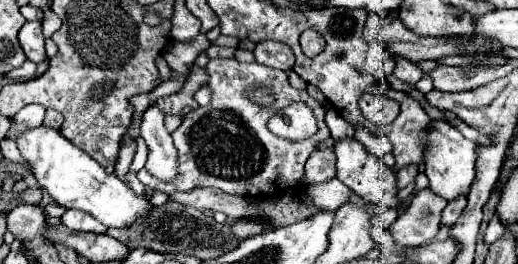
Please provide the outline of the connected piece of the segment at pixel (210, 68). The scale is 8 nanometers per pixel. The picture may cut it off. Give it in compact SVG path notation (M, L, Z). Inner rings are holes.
M234 58L228 60L210 60L206 66L208 80L206 86L212 88L212 100L206 108L196 108L182 118L180 128L172 134L174 146L178 148L182 180L178 184L162 184L154 180L146 170L138 172L138 180L164 194L174 192L190 192L194 188L218 188L226 194L234 196L272 196L274 192L284 192L288 188L306 186L304 182L304 164L308 156L318 148L322 140L330 136L330 130L324 122L324 108L308 96L306 90L297 90L288 84L288 76L282 70L266 68L262 64L244 64ZM250 88L270 88L274 94L274 104L270 108L262 108L258 102L248 98ZM293 102L304 102L312 108L318 120L318 132L310 140L302 140L302 144L290 144L278 136L274 136L266 122L278 110L286 108Z

